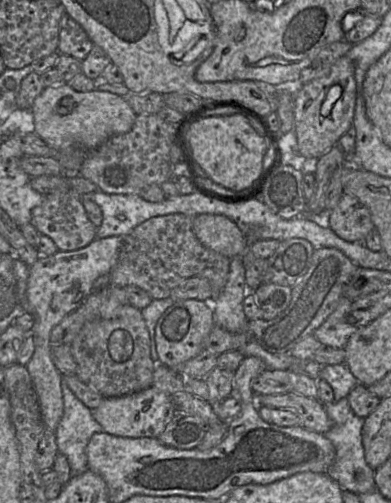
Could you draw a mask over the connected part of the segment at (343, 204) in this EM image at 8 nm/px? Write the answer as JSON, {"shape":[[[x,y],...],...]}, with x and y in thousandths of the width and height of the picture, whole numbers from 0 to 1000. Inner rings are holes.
{"shape":[[[877,386],[864,406],[839,421],[844,455],[890,481],[928,483],[957,445],[939,412],[900,388]]]}

